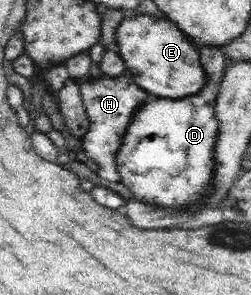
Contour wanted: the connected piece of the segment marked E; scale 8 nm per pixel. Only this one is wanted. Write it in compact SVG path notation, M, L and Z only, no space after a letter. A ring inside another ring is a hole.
M153 16L125 18L117 28L117 44L135 82L149 94L181 98L193 96L205 88L207 78L199 62L199 50L171 20L159 20Z

